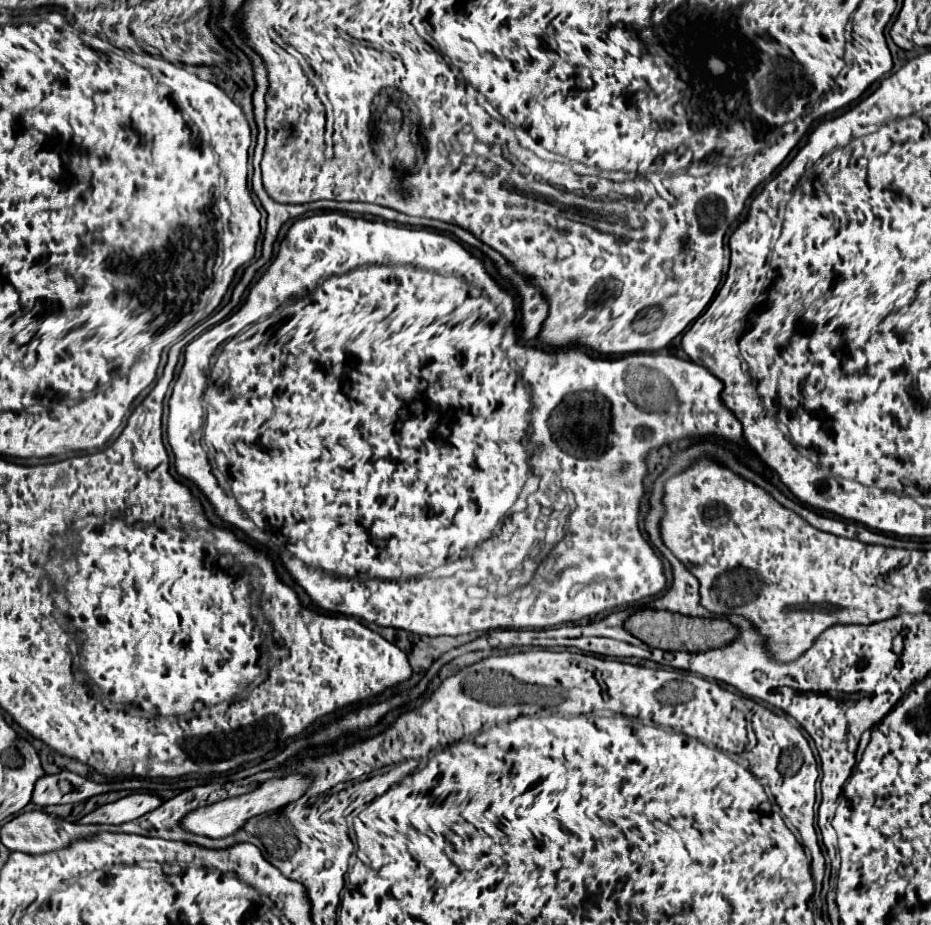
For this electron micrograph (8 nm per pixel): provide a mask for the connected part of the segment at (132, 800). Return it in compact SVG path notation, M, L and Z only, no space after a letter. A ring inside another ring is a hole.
M129 794L117 802L99 806L91 814L77 820L77 824L123 824L155 810L159 804L161 798L153 794Z

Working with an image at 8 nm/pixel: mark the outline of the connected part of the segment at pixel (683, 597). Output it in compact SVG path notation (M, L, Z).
M659 548L659 552L671 564L673 584L665 592L665 596L651 600L649 606L653 606L654 610L667 610L673 613L680 613L679 611L683 610L685 616L707 616L709 612L705 612L699 606L699 586L697 586L699 582L697 582L697 578L685 570L685 566L671 554L671 550Z

